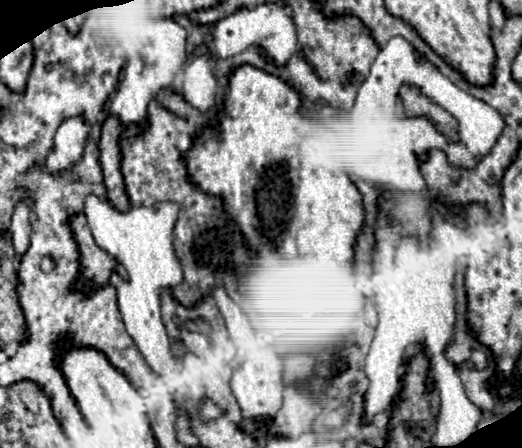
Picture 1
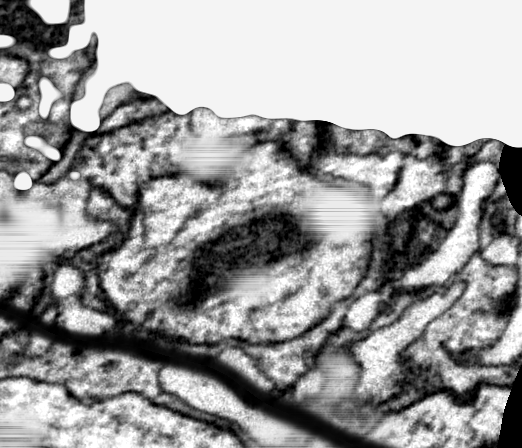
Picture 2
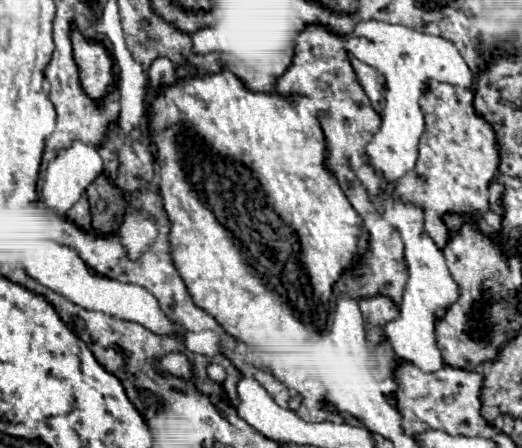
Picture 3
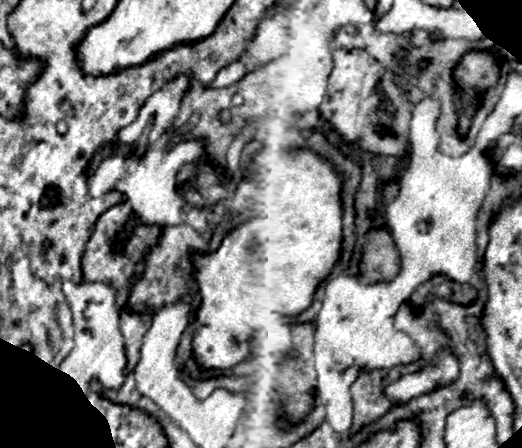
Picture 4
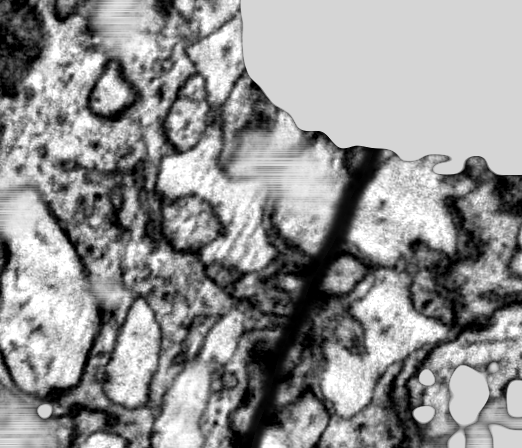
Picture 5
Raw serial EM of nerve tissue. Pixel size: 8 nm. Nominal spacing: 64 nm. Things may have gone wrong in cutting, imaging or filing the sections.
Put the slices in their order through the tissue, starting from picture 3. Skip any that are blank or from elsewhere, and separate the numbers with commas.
3, 2, 1, 4, 5

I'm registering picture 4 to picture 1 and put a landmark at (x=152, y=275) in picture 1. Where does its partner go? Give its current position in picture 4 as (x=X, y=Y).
(x=163, y=145)

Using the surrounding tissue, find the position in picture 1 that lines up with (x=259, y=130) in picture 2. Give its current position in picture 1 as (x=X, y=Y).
(x=173, y=265)

